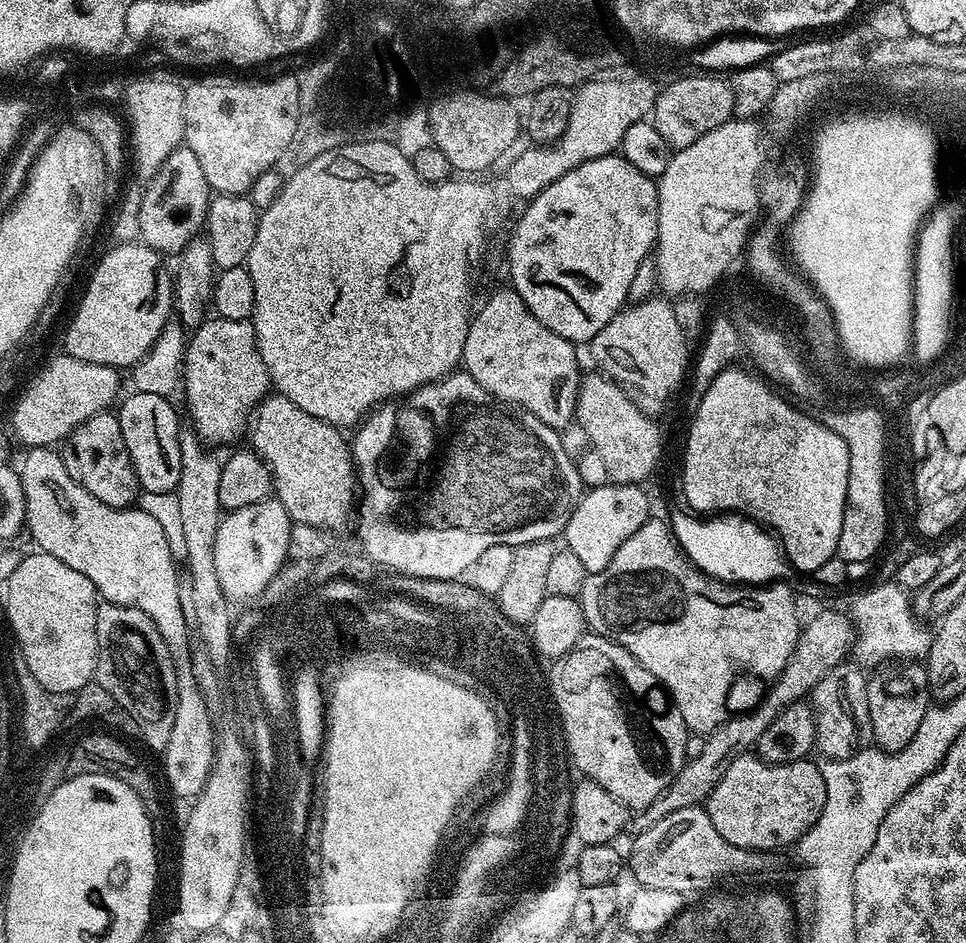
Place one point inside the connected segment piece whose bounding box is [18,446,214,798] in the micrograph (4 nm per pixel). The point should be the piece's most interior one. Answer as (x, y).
(123, 551)

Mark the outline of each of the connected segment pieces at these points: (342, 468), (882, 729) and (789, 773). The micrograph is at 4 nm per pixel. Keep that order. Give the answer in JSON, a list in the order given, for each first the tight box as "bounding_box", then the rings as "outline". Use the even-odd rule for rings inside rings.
[{"bounding_box":[250,394,358,530],"outline":[[[269,394],[255,409],[250,436],[251,432],[251,451],[262,457],[271,470],[275,499],[287,510],[290,519],[326,530],[340,528],[347,522],[348,511],[354,508],[358,481],[350,444],[340,437],[341,429],[306,414],[290,398]]]},{"bounding_box":[864,660,930,752],"outline":[[[898,660],[885,662],[875,669],[876,672],[868,680],[868,689],[864,692],[864,700],[868,703],[866,708],[867,727],[870,736],[876,740],[875,747],[885,752],[897,752],[902,750],[914,738],[918,726],[922,726],[922,718],[927,714],[930,707],[930,689],[928,686],[928,669],[923,663],[914,660]]]},{"bounding_box":[706,754,826,853],"outline":[[[745,754],[737,757],[726,770],[724,776],[713,788],[713,792],[709,794],[706,801],[706,811],[710,814],[710,822],[714,822],[714,830],[718,830],[718,834],[722,834],[722,838],[726,838],[726,842],[730,842],[739,848],[749,848],[751,852],[771,853],[771,848],[784,848],[795,845],[806,834],[806,830],[810,830],[814,826],[814,822],[818,822],[818,818],[822,814],[822,810],[826,806],[826,782],[820,773],[820,764],[811,759],[805,758],[798,762],[790,762],[789,764],[767,764],[755,754]]]}]

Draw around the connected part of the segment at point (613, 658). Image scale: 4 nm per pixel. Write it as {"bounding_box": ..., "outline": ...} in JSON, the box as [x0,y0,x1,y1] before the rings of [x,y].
{"bounding_box":[550,635,690,810],"outline":[[[593,635],[583,642],[575,644],[566,655],[556,659],[551,668],[550,685],[552,698],[556,703],[556,710],[559,712],[560,723],[563,725],[567,755],[573,765],[576,763],[577,770],[581,772],[579,775],[598,782],[598,786],[602,786],[602,790],[614,794],[614,798],[618,798],[618,802],[625,804],[629,810],[641,810],[650,806],[651,803],[654,803],[656,799],[663,795],[680,768],[685,764],[686,740],[690,733],[682,714],[678,710],[678,706],[672,703],[668,693],[664,691],[663,684],[660,683],[658,678],[654,678],[654,674],[650,674],[650,670],[646,670],[646,666],[642,666],[637,662],[634,654],[630,654],[622,646],[618,646],[614,641],[608,640],[604,636]]]}

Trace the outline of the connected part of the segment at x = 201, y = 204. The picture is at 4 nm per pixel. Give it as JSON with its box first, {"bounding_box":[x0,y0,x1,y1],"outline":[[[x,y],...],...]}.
{"bounding_box":[138,146,210,254],"outline":[[[187,146],[175,148],[166,158],[166,162],[162,162],[155,179],[149,184],[152,185],[143,189],[141,198],[141,213],[138,215],[138,221],[141,222],[139,239],[158,253],[179,254],[193,239],[201,235],[210,199],[206,174],[202,174],[202,166],[198,163],[194,150]]]}

